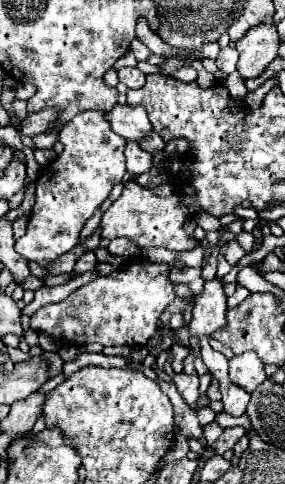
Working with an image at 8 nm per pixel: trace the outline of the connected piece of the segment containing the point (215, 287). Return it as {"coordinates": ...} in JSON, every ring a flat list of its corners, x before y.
{"coordinates":[[219,279,205,281,205,289,201,295,195,295,193,305,193,321,189,323,193,353,199,353,197,335,213,335,217,329,225,325,227,313,227,297,223,291,223,283]]}

